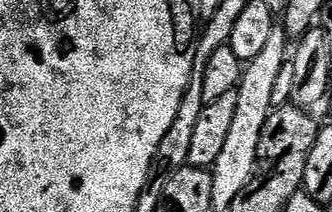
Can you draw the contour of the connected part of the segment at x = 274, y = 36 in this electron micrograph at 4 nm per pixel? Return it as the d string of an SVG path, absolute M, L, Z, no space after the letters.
M275 28L265 41L264 48L253 60L245 63L242 78L236 87L236 116L233 117L232 128L229 129L228 136L224 139L224 148L220 151L220 156L216 156L212 167L215 195L239 194L244 184L248 184L248 180L254 174L254 160L256 148L260 142L260 132L275 105L274 88L280 81L288 62L286 42L288 43L287 35L281 29Z

